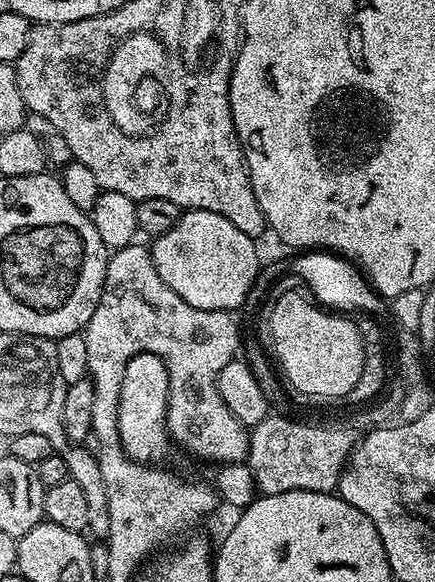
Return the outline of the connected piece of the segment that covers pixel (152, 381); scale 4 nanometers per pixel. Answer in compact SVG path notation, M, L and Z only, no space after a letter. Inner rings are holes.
M140 352L128 360L118 401L118 430L122 450L132 460L162 464L170 454L172 430L168 425L168 368L159 354ZM167 424L167 427L166 427Z

